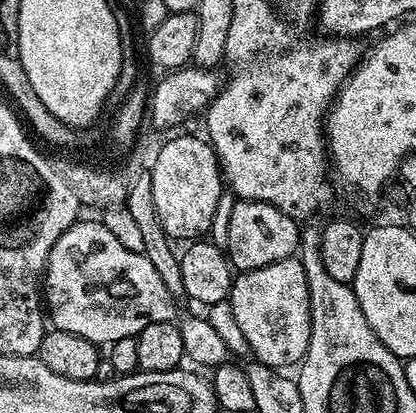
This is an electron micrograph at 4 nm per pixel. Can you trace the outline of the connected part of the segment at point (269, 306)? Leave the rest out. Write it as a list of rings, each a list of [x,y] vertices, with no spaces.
[[[298,257],[277,260],[277,264],[265,264],[265,268],[242,271],[232,281],[229,301],[238,327],[248,341],[250,353],[258,361],[276,368],[294,367],[302,363],[309,348],[311,313],[309,284],[305,280],[303,263]]]

